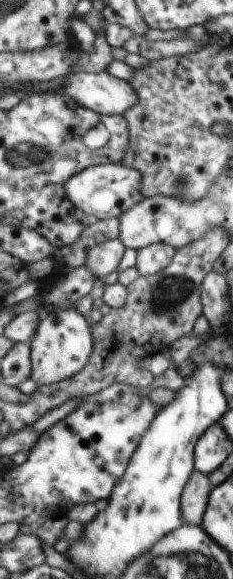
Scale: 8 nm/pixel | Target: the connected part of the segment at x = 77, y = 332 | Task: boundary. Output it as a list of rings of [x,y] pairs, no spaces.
[[[71,308],[54,310],[43,319],[36,336],[31,340],[33,359],[32,379],[40,385],[58,384],[76,376],[86,368],[93,356],[95,338],[90,330],[89,319]]]

